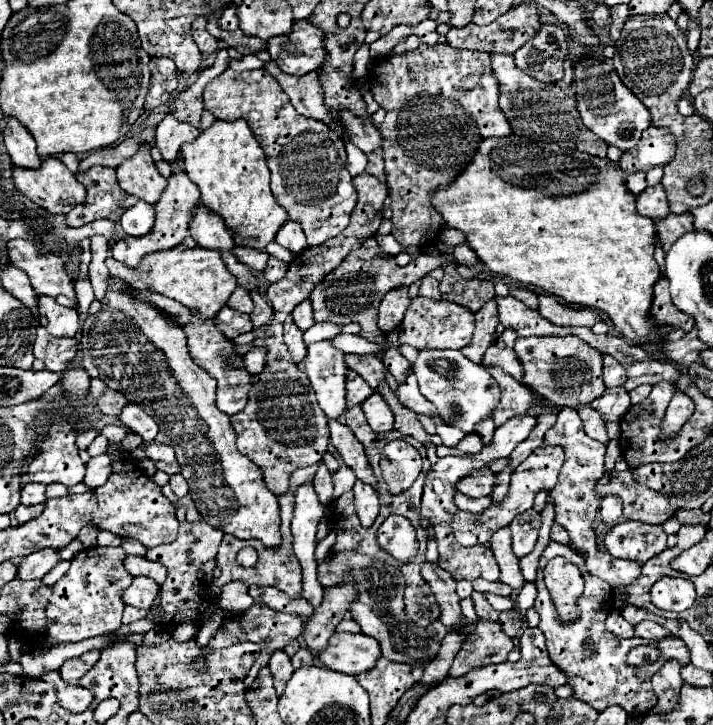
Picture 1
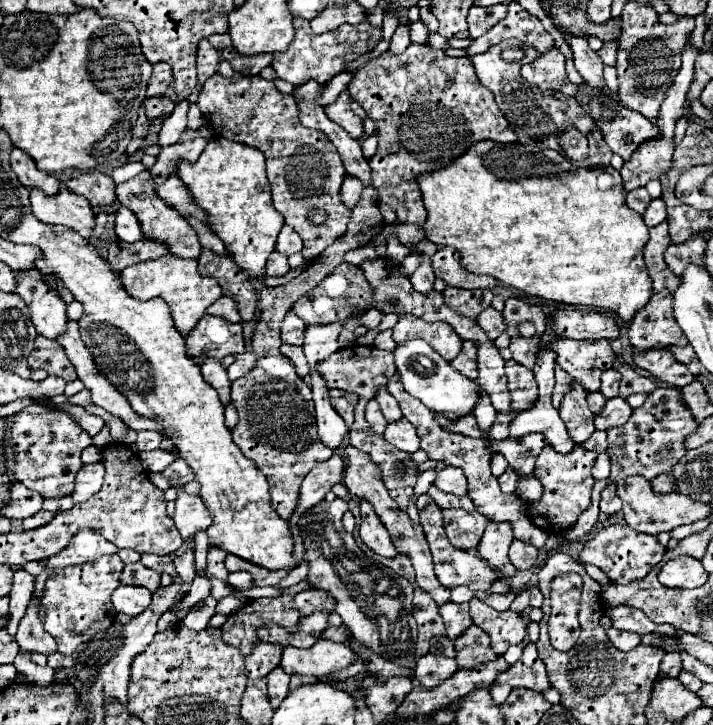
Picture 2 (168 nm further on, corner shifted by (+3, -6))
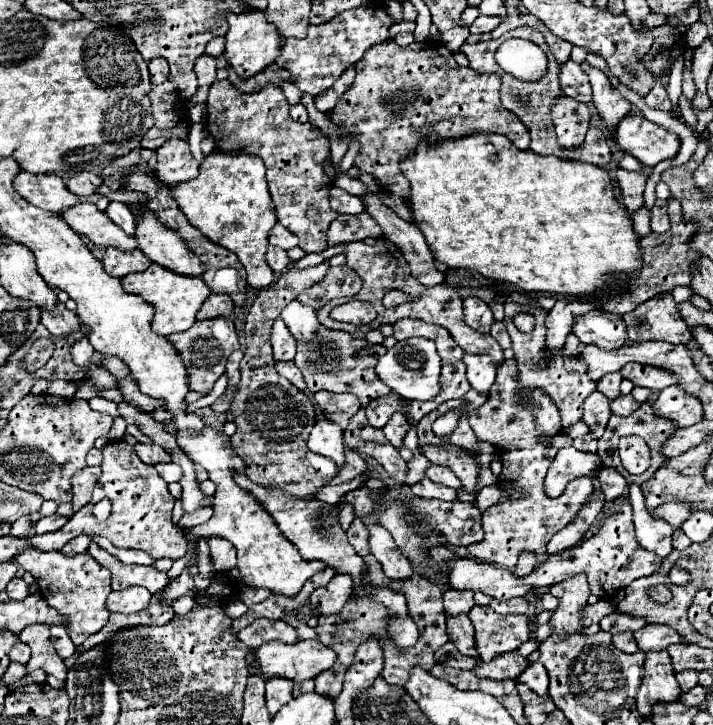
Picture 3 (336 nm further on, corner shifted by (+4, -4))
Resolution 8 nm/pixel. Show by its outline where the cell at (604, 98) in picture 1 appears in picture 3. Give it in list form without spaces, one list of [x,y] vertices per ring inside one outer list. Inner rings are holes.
[[[625,116],[615,132],[617,144],[645,166],[657,166],[661,160],[675,158],[681,146],[677,134],[657,126],[643,116]]]

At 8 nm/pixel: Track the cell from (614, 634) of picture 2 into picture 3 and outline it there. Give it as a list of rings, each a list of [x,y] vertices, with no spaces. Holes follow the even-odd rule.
[[[621,632],[621,634],[613,636],[613,644],[615,644],[615,648],[619,648],[625,654],[635,654],[639,650],[633,640],[633,632]]]

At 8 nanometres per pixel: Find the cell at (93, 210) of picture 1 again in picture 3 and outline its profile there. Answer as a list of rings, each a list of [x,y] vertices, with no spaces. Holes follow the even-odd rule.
[[[79,172],[79,174],[75,174],[75,176],[69,178],[67,188],[69,188],[75,196],[85,198],[85,196],[95,194],[97,186],[101,186],[101,184],[103,184],[103,182],[101,182],[101,178],[99,178],[97,174],[93,174],[93,172]]]

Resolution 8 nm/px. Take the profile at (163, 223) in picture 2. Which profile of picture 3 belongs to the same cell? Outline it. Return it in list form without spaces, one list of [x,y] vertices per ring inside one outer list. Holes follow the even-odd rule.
[[[143,212],[137,220],[135,238],[139,240],[139,250],[153,262],[181,276],[201,276],[205,266],[197,256],[183,244],[179,232],[165,228],[151,212]]]

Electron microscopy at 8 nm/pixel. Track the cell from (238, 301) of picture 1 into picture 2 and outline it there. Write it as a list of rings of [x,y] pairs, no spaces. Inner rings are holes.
[[[222,296],[220,300],[216,300],[206,312],[212,316],[220,316],[228,322],[242,322],[242,318],[238,314],[238,306],[236,306],[234,298],[230,298],[230,296]]]

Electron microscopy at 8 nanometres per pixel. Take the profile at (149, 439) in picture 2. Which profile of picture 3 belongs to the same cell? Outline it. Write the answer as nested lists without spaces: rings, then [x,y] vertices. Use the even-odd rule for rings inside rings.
[[[135,444],[135,452],[139,454],[139,458],[145,462],[145,464],[159,464],[159,462],[171,462],[171,456],[157,444]]]

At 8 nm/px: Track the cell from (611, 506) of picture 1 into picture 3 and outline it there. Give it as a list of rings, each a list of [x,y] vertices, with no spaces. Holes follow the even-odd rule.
[[[603,466],[601,472],[599,472],[599,478],[601,478],[601,486],[603,486],[603,494],[605,494],[607,502],[623,496],[623,492],[627,488],[627,482],[615,468]]]

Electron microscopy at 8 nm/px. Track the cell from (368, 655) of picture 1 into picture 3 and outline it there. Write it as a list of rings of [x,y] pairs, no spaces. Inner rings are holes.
[[[299,640],[295,644],[283,644],[283,642],[267,642],[261,644],[255,650],[255,664],[259,664],[259,672],[265,680],[269,678],[289,678],[293,682],[303,682],[309,678],[315,678],[317,674],[321,674],[323,670],[331,668],[335,664],[335,652],[331,648],[327,648],[325,644],[321,644],[319,640]]]

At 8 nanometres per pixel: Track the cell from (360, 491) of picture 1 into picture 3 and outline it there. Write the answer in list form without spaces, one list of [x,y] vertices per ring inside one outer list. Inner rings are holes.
[[[369,526],[369,546],[371,554],[381,562],[387,578],[409,580],[415,574],[413,564],[407,560],[407,556],[403,556],[403,552],[399,552],[399,548],[395,548],[391,534],[383,526]]]

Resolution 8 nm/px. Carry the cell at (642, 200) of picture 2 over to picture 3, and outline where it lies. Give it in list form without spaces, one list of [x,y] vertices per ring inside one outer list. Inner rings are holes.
[[[645,206],[635,212],[635,216],[633,216],[633,228],[637,230],[639,238],[645,238],[647,234],[651,234],[651,228],[649,228],[649,210]]]

